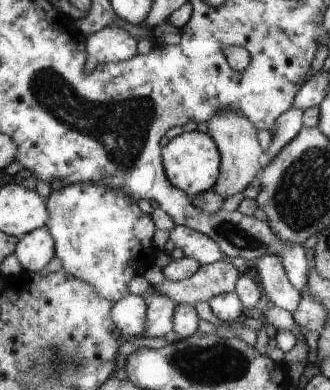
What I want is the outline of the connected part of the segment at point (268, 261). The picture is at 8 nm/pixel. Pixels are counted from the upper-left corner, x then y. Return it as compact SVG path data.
M276 254L259 256L251 263L251 271L258 273L263 294L275 306L291 313L298 310L302 293L288 280L286 267Z

